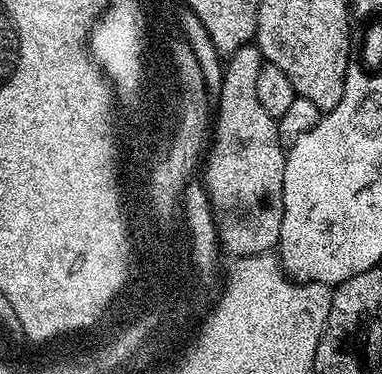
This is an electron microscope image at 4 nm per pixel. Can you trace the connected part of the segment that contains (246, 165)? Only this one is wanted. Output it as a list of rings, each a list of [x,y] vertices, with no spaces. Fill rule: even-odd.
[[[251,43],[240,47],[240,51],[229,54],[227,61],[230,62],[222,73],[222,86],[218,89],[218,107],[216,103],[216,116],[212,121],[214,142],[209,142],[210,154],[206,153],[204,157],[204,184],[214,217],[219,246],[225,252],[227,249],[231,258],[236,258],[269,253],[277,246],[282,222],[286,149],[278,138],[279,122],[272,115],[268,115],[268,111],[264,111],[264,106],[256,95],[256,79],[260,75],[260,67],[264,64],[262,52],[258,50],[257,44]]]

